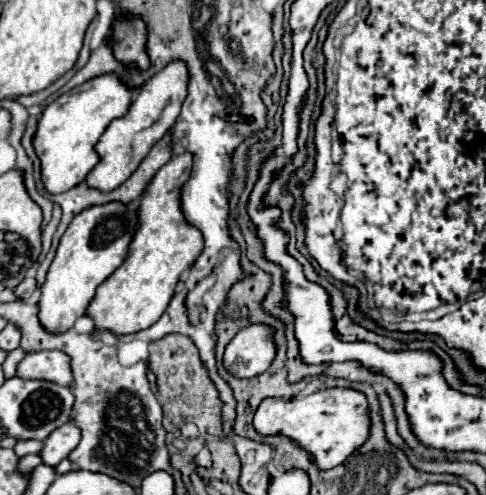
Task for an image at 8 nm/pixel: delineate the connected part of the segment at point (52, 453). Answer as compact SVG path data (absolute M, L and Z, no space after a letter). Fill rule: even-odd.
M73 422L59 426L55 432L51 432L51 436L47 436L47 440L39 452L43 464L57 466L63 458L69 456L69 452L79 444L79 440L81 440L81 432L77 430L77 426Z

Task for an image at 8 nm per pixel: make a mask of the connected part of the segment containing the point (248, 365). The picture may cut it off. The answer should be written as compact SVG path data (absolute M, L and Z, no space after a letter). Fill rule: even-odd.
M249 326L237 332L223 354L225 370L235 378L253 378L265 372L275 358L275 344L269 326Z

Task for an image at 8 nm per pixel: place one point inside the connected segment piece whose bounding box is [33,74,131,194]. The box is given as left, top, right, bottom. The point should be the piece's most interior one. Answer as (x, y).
(69, 128)

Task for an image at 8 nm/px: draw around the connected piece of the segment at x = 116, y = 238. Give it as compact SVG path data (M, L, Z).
M121 202L93 206L75 216L75 220L61 236L57 254L47 270L47 278L39 288L41 290L37 302L39 322L43 324L45 332L59 334L73 328L75 320L85 314L89 302L95 296L97 286L105 278L109 278L125 260L135 228L137 228L137 210Z

